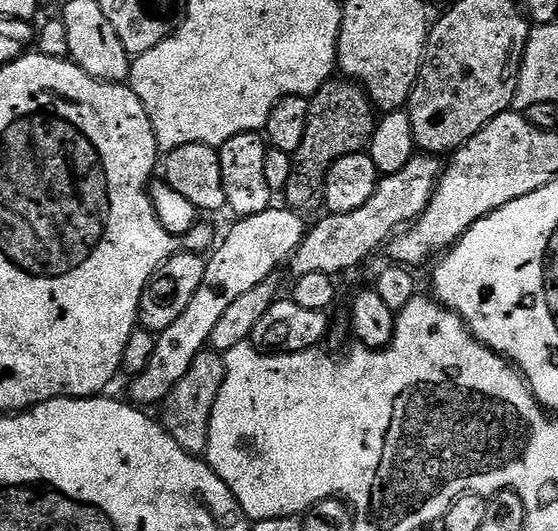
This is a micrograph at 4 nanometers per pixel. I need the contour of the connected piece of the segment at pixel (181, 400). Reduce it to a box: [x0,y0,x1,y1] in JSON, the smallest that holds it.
[159,349,225,457]

